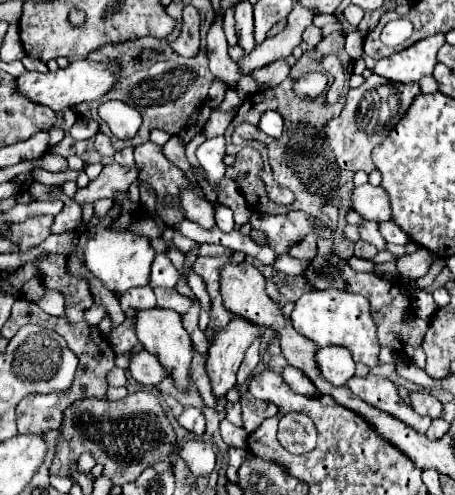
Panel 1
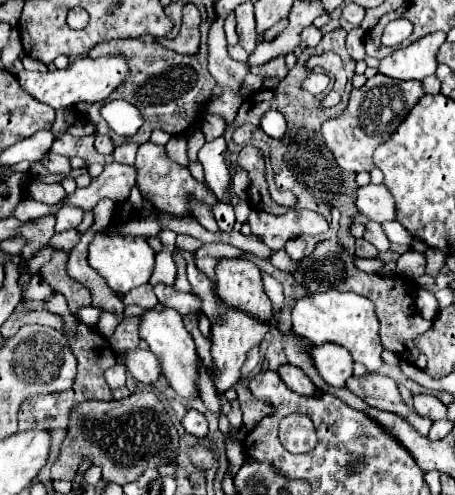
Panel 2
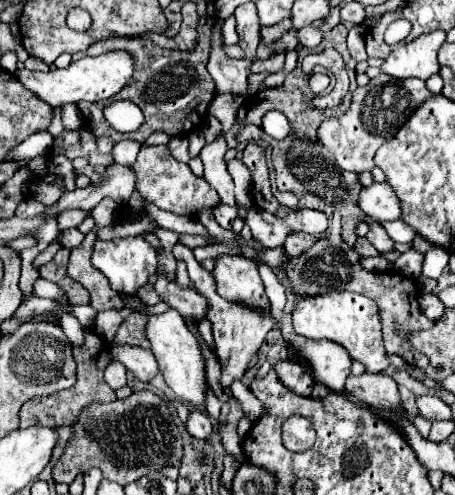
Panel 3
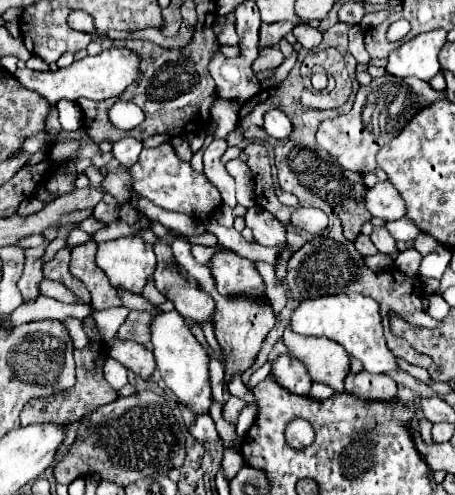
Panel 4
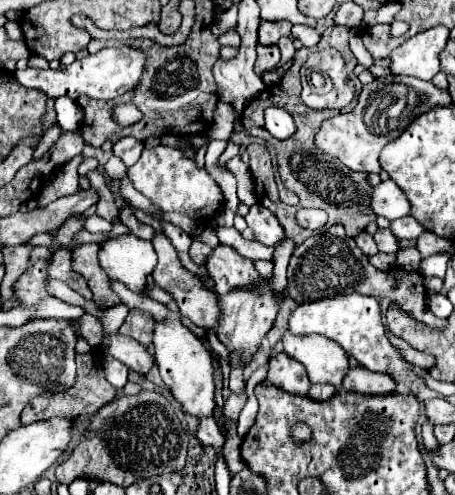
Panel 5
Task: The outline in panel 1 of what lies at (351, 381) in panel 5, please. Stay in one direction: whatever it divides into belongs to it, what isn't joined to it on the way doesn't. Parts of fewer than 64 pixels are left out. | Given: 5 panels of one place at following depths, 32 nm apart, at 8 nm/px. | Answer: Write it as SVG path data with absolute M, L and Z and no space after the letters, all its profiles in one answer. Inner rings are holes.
M368 374L364 378L350 378L346 382L346 386L360 396L364 402L368 402L370 406L384 410L392 416L396 416L398 420L402 420L404 424L412 426L416 432L426 434L430 428L430 422L426 416L416 414L408 404L404 404L404 400L398 394L398 388L392 380L384 378L384 376L376 376L376 374Z

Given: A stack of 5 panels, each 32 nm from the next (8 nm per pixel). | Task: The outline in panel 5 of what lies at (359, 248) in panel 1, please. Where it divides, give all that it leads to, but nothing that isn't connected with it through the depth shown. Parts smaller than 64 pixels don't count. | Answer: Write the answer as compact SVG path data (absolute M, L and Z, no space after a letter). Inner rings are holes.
M360 232L354 240L356 240L358 248L360 248L364 254L368 254L368 256L378 254L378 246L376 246L376 242L374 242L372 234L368 234L368 232Z

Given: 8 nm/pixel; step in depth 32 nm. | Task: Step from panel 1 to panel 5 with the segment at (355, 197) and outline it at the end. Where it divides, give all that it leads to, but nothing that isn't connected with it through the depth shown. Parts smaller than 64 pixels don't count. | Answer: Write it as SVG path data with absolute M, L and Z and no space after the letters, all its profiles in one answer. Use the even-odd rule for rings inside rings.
M384 180L372 192L372 210L378 216L396 220L396 218L408 216L412 206L404 196L404 190L398 188L398 184L392 184L392 180Z

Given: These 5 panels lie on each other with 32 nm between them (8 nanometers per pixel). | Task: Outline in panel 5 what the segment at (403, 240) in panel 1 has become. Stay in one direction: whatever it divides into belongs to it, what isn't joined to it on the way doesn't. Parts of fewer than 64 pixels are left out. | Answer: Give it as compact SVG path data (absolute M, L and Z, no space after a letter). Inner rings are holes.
M406 216L406 218L400 218L400 220L394 220L390 230L394 232L394 236L396 236L398 240L418 238L420 234L428 232L428 230L426 230L426 228L424 228L416 218L412 218L412 216Z

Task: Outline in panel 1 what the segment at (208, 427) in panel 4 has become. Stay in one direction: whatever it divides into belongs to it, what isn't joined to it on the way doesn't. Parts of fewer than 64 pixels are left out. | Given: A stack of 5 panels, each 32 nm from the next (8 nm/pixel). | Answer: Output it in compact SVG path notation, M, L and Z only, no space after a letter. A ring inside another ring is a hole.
M184 408L178 422L180 422L180 426L184 426L188 432L192 432L196 436L202 436L206 432L204 414L200 410L196 410L196 408Z

